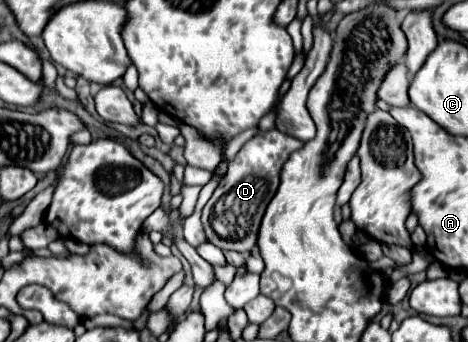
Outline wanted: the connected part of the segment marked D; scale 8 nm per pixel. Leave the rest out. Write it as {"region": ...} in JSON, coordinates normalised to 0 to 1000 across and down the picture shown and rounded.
{"region":[[[577,377],[568,389],[543,395],[509,453],[487,477],[487,500],[457,570],[432,611],[432,658],[449,711],[470,722],[474,734],[534,734],[547,722],[551,664],[564,635],[564,617],[585,576],[598,541],[598,494],[620,459],[620,447],[645,436],[650,418],[624,395],[607,395],[594,377]]]}

